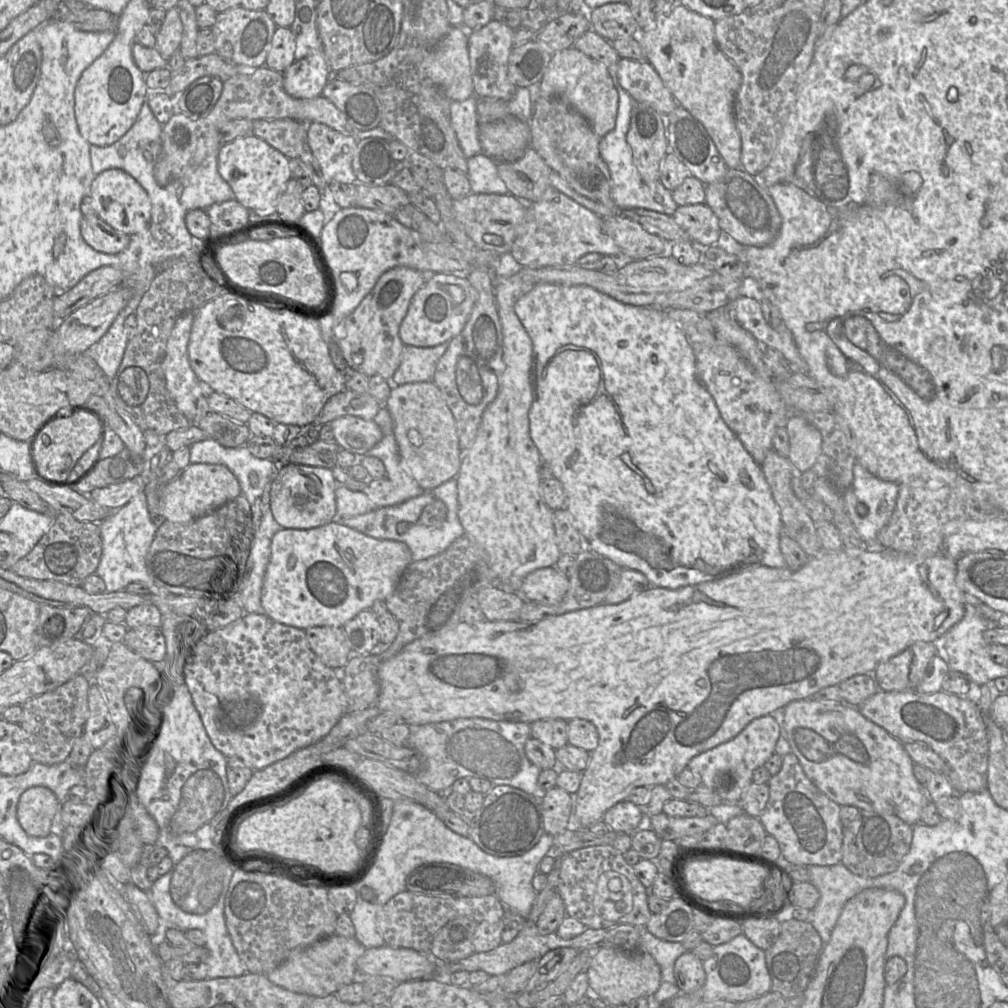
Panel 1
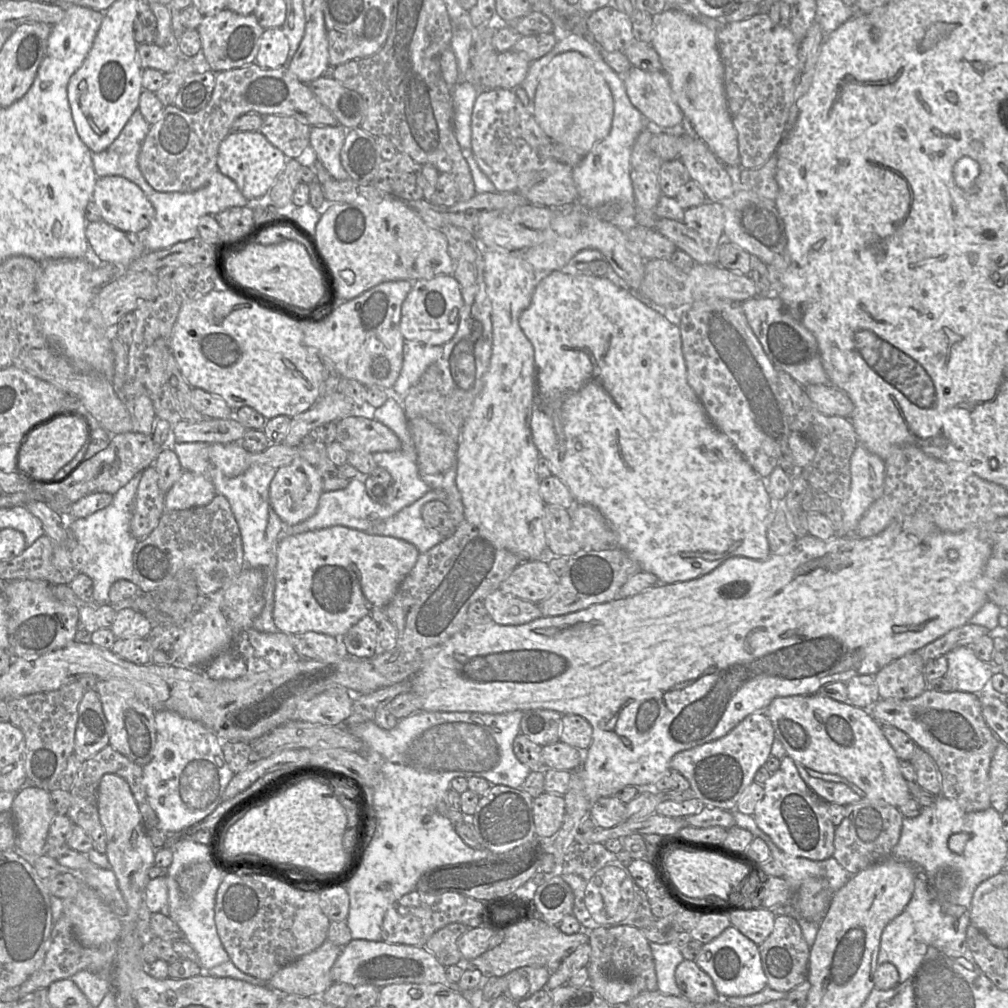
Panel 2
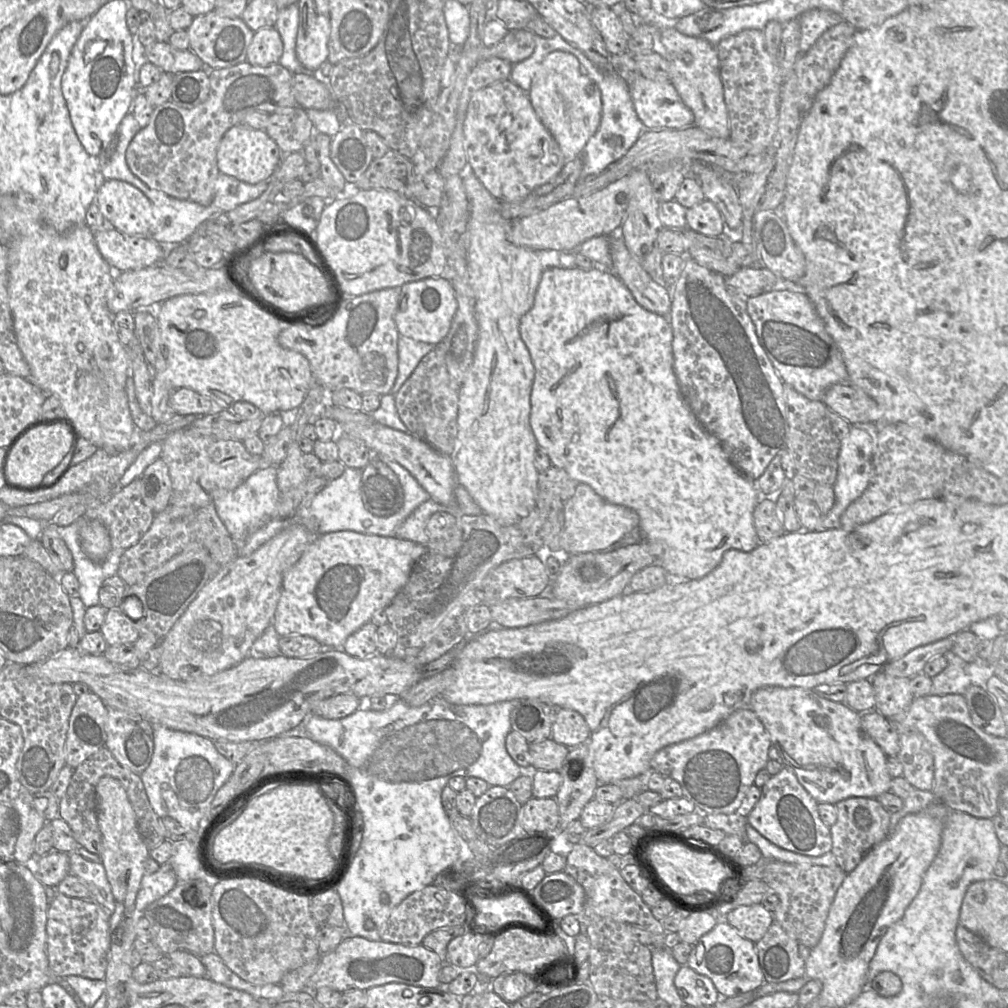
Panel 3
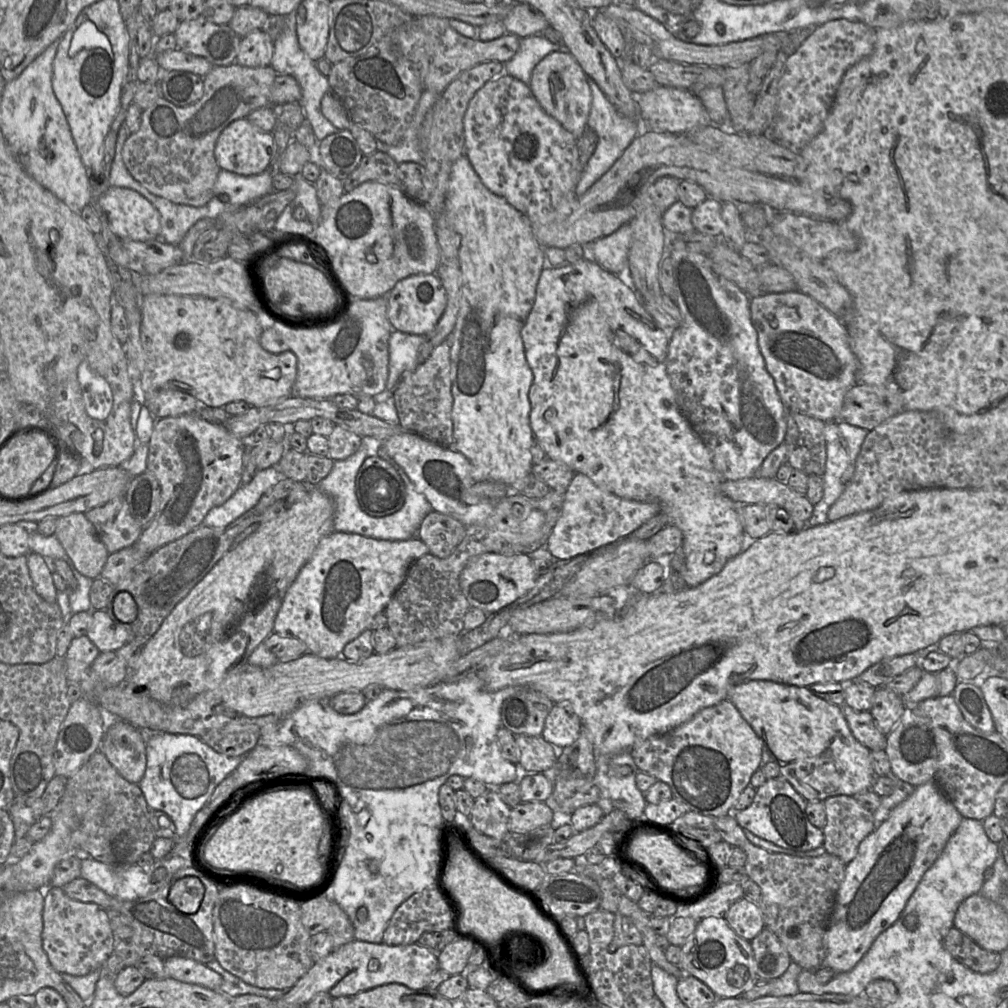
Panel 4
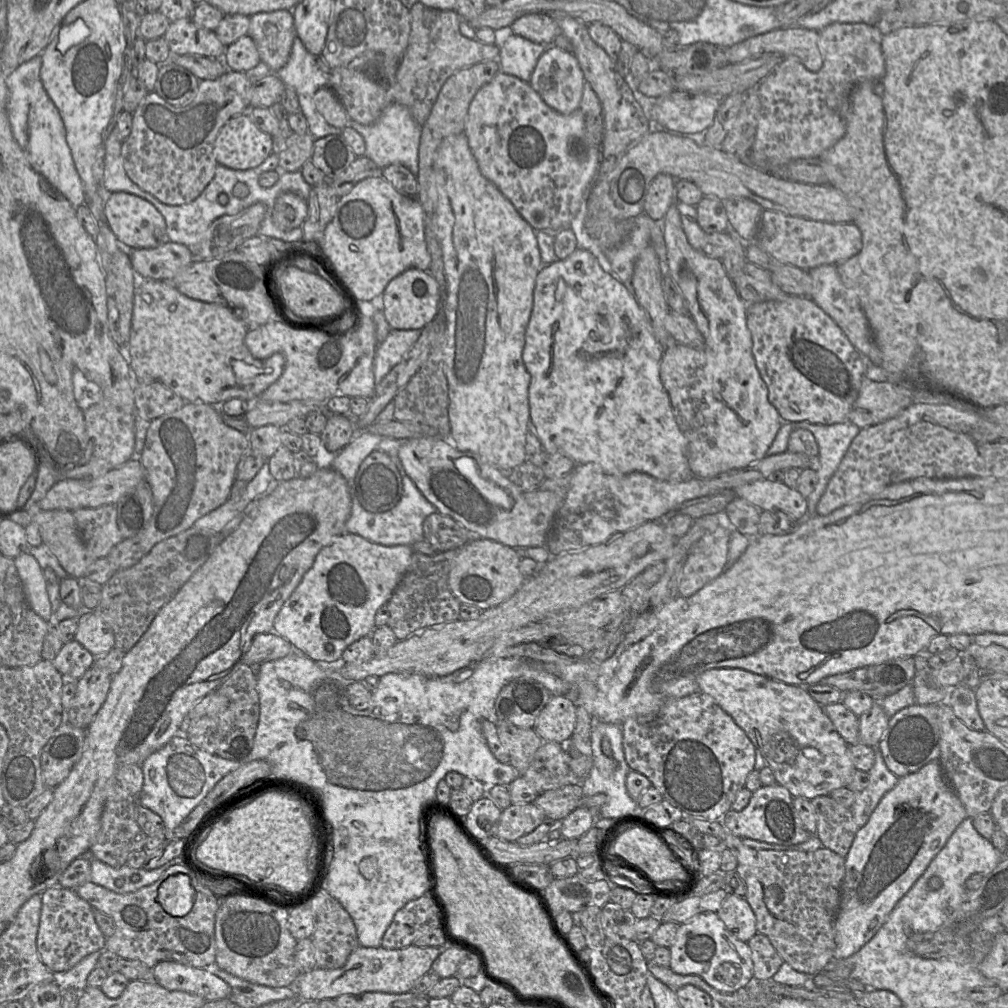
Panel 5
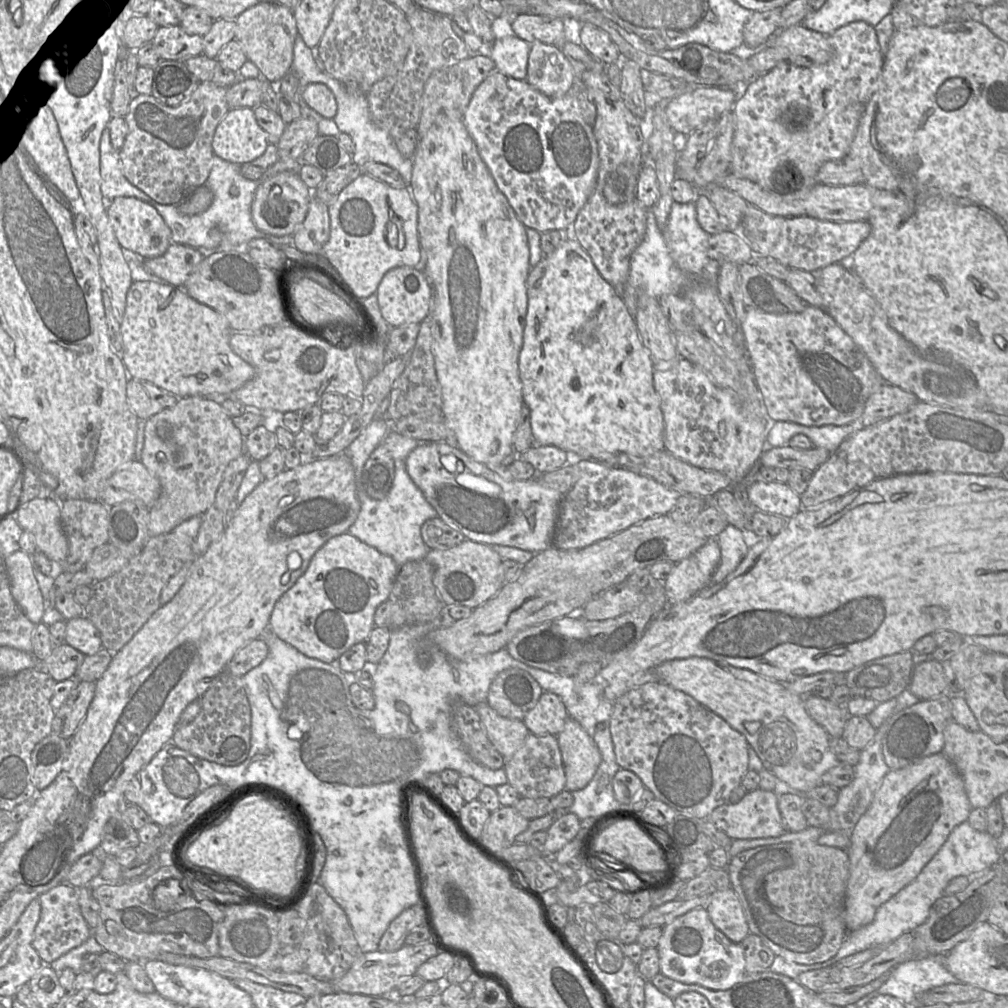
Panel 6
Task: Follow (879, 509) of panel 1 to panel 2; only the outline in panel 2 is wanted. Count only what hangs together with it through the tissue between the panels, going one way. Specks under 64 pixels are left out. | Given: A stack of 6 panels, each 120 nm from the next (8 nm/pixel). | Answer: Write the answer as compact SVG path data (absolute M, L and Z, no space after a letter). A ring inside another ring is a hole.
M858 443L850 459L850 473L849 495L841 500L844 534L853 534L863 514L882 496L884 461Z

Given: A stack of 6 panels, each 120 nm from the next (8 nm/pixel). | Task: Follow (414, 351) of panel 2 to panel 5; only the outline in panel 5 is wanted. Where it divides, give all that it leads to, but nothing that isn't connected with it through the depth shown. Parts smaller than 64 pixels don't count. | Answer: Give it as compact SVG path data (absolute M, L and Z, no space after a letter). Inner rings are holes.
M391 329L387 338L378 345L373 361L375 384L397 365L405 354L414 346L422 330L396 330Z

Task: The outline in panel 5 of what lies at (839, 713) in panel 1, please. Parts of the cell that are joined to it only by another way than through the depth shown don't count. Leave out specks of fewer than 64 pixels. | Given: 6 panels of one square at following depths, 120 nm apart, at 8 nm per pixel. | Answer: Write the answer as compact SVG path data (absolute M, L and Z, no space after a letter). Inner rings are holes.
M716 668L704 671L697 679L700 692L711 696L741 727L772 771L776 783L785 787L793 797L812 800L828 796L838 788L847 787L855 767L849 745L836 731L822 705L808 693L807 688L786 684L763 675L738 668Z

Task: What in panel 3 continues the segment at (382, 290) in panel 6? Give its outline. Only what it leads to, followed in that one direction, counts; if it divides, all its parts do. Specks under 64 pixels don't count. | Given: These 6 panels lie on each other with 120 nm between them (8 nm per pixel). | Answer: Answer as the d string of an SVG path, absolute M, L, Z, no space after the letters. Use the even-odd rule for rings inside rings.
M429 277L401 286L395 323L400 335L438 345L447 336L457 310L455 291L444 277Z

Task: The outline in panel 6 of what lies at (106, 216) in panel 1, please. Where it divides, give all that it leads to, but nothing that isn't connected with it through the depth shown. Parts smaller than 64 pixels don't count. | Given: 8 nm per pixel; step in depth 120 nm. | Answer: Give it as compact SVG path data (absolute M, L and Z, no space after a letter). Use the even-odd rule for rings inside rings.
M116 197L107 201L107 216L119 245L136 259L162 255L171 242L171 231L161 215L149 203L135 197Z

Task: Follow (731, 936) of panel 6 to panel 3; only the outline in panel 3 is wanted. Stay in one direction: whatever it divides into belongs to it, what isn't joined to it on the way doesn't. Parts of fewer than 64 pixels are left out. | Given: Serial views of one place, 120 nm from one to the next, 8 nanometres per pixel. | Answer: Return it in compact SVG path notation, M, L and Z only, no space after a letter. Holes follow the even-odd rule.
M761 904L740 906L729 912L724 920L742 937L753 943L760 941L774 922L773 913Z

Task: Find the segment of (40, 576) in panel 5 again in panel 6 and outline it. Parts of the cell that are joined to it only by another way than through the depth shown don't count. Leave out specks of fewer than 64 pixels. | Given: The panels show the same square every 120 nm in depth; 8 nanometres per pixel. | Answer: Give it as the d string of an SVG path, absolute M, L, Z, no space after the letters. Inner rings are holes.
M18 550L4 557L11 593L26 617L35 625L42 621L48 605L34 576L31 556Z

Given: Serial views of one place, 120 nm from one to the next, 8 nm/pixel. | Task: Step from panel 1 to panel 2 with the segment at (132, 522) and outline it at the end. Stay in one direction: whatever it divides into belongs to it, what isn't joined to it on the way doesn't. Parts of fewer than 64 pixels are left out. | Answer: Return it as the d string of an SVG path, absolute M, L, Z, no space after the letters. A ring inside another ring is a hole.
M142 472L136 474L125 486L114 495L112 502L92 515L71 519L66 522L69 532L77 541L77 561L79 571L86 574L93 582L92 601L96 605L109 603L109 589L120 579L128 581L133 576L133 551L138 540L130 532L130 521L133 516L134 500Z

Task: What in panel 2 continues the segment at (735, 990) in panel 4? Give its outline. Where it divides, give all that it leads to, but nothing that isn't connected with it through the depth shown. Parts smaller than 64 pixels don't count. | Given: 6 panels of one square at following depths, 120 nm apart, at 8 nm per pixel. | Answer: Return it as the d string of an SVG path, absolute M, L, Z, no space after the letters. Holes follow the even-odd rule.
M731 925L711 942L702 945L695 962L711 977L720 998L749 996L768 986L758 947Z

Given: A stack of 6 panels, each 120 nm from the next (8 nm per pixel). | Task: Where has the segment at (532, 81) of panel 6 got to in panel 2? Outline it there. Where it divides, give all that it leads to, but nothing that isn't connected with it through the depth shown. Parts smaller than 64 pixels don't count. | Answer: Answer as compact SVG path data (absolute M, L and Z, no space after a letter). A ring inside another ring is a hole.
M577 51L562 52L543 67L534 97L533 117L553 143L571 148L584 157L596 143L610 133L613 114L614 100L611 90L604 77L584 55Z

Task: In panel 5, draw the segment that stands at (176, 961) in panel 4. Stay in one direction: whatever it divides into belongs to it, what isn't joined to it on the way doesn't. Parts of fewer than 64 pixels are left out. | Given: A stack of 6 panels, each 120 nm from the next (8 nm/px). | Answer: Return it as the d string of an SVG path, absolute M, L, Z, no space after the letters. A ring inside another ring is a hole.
M162 961L152 968L154 981L171 991L184 991L206 1001L229 998L231 986L205 968L196 968L174 961Z

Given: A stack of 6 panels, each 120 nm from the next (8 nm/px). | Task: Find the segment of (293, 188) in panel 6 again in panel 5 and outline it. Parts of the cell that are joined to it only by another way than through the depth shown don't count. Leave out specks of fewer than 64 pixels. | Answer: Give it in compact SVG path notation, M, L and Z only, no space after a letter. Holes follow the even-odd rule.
M291 192L281 194L269 209L272 221L282 231L301 227L308 215L307 200Z

